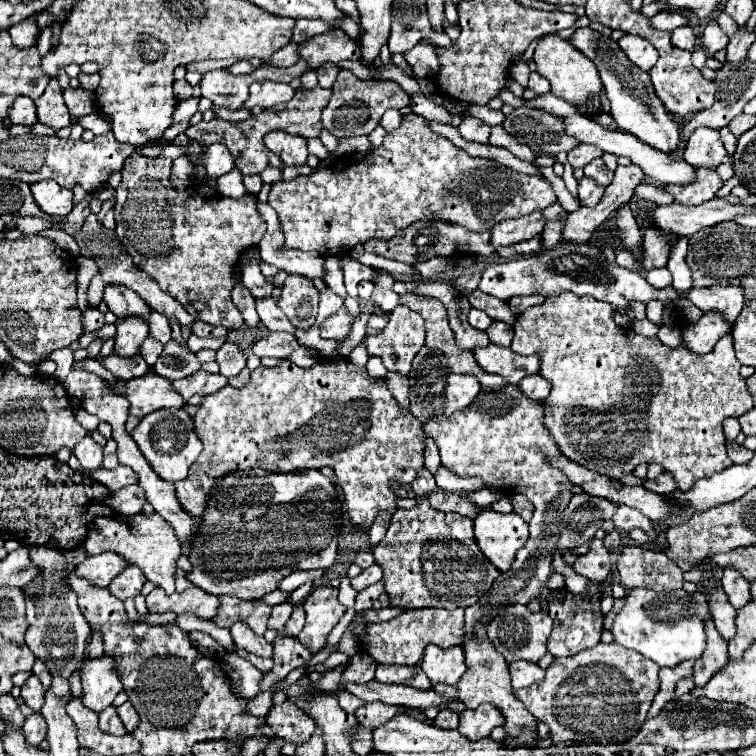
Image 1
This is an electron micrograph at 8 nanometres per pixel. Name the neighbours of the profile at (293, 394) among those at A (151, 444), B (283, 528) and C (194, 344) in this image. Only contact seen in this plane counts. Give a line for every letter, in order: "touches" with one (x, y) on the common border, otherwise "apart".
A: touches (200, 452)
B: touches (250, 470)
C: apart

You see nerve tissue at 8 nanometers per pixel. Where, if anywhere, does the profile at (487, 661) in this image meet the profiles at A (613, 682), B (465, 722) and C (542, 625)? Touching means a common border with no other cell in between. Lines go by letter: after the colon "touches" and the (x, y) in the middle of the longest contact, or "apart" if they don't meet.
A: touches (525, 706)
B: touches (493, 706)
C: touches (497, 651)

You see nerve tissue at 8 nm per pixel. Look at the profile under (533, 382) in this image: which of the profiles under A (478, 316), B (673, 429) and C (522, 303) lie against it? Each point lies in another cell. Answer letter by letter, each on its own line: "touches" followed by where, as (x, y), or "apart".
A: apart
B: touches (550, 383)
C: apart

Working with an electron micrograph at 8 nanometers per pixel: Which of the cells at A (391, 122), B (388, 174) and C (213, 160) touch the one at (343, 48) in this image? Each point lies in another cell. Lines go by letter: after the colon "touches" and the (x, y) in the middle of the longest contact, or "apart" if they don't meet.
A: apart
B: apart
C: apart

